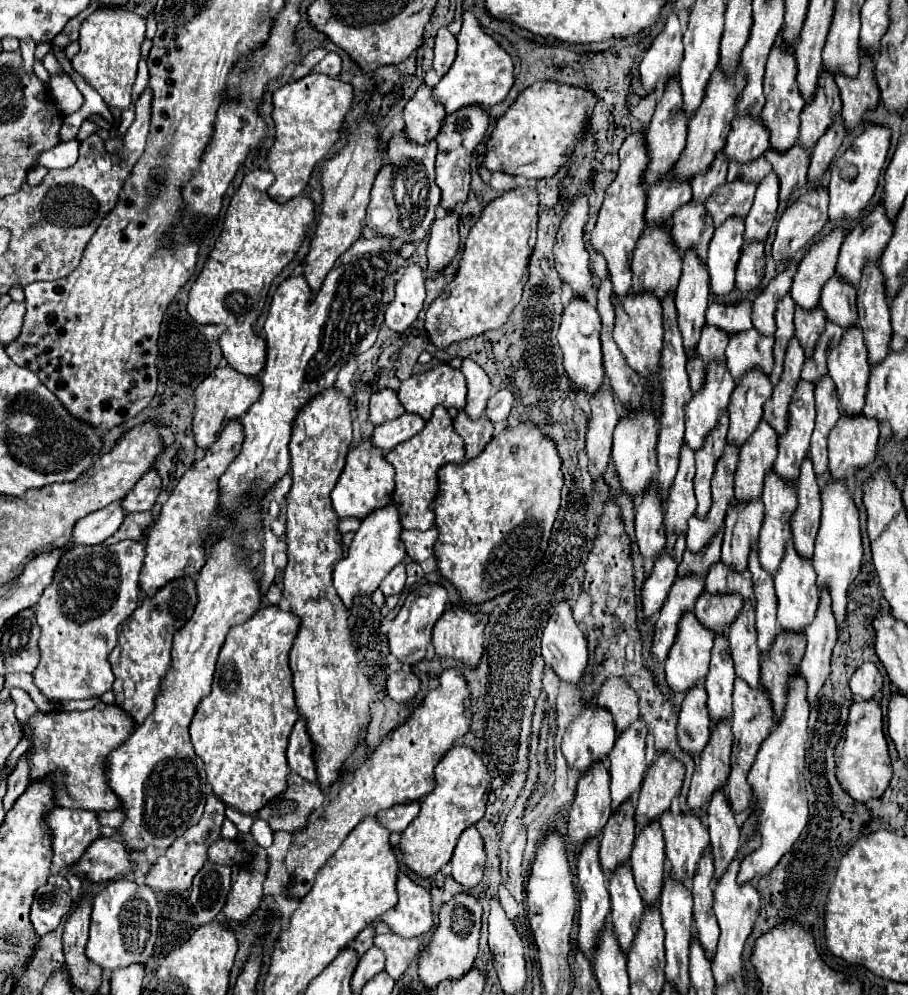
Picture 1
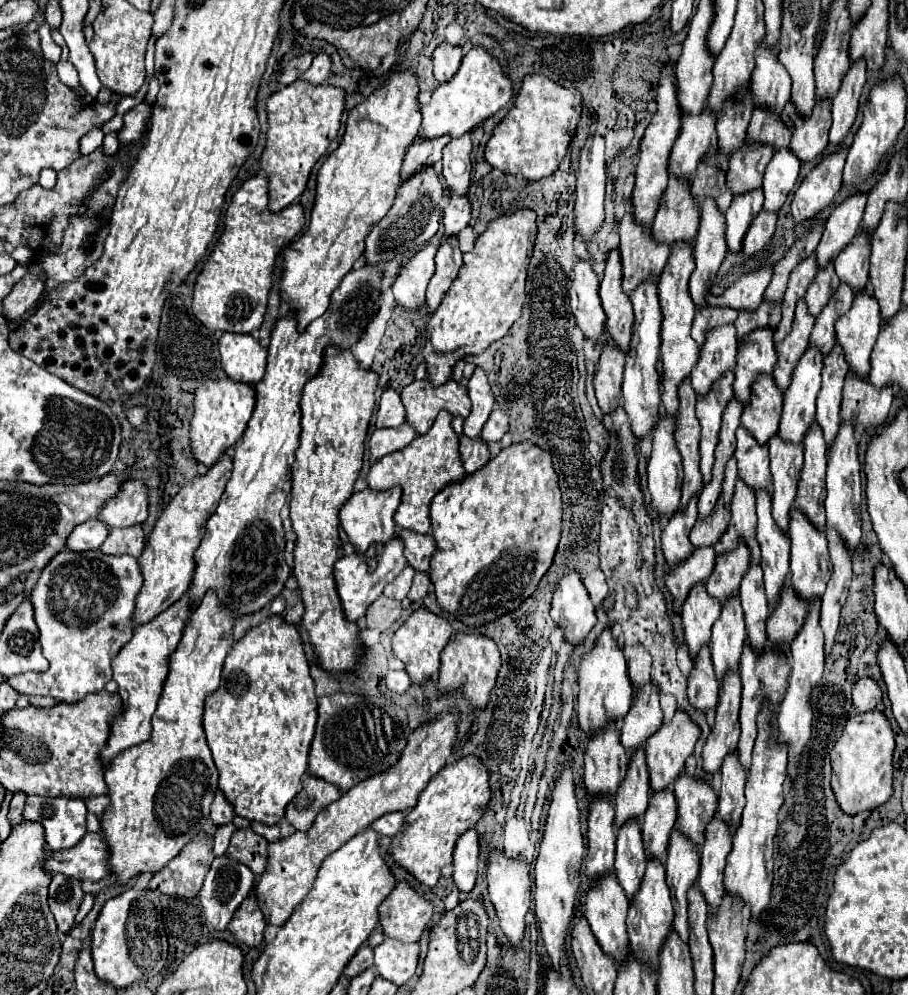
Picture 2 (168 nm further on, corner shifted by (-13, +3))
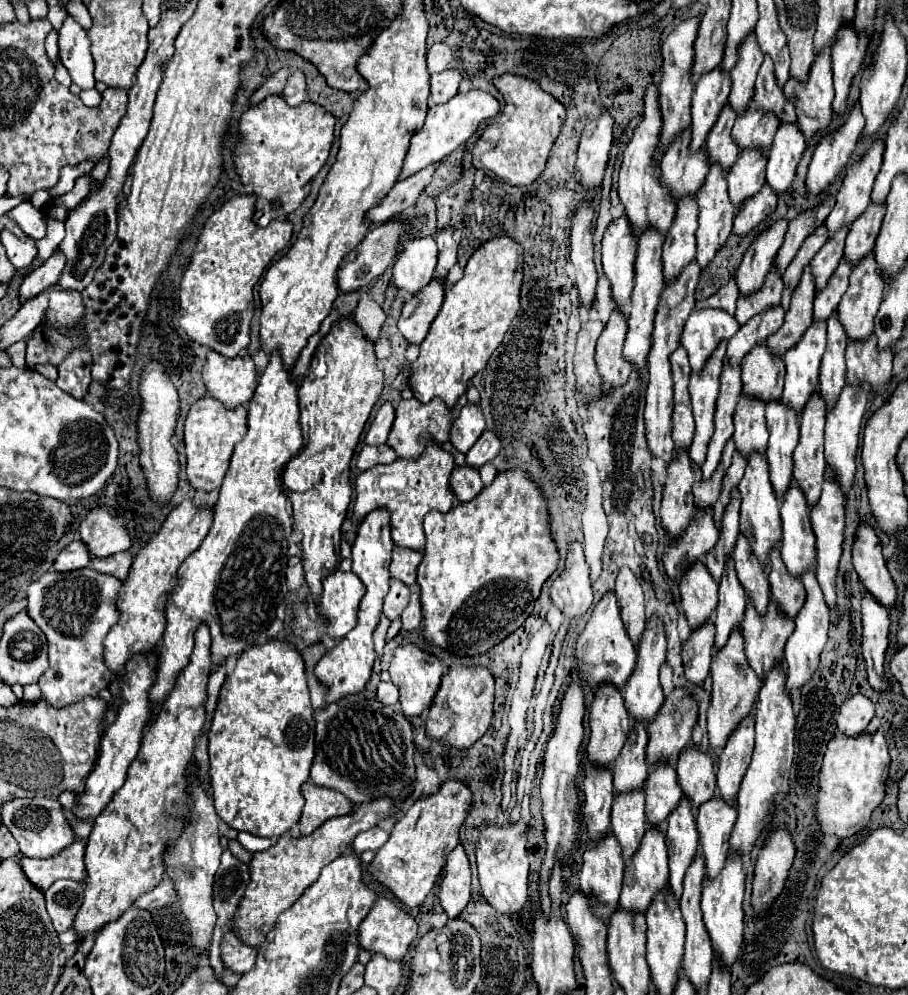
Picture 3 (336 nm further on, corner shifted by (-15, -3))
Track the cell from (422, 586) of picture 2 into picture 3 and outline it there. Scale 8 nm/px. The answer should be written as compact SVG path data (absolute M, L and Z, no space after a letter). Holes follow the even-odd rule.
M413 593L413 595L411 595L411 601L409 601L405 613L401 613L401 619L403 619L403 629L401 629L401 631L415 631L415 629L421 625L423 615L421 615L419 593Z

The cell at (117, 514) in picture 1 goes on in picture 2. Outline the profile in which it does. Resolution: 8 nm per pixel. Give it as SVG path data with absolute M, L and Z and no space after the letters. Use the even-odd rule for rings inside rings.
M89 519L73 529L73 533L67 537L65 549L75 551L75 553L99 549L99 545L107 539L107 535L109 535L109 531L105 531L105 527L101 527L101 523L97 523L97 519Z

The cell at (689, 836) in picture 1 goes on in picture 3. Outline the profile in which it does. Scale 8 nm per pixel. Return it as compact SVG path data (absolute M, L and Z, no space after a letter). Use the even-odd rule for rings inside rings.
M687 747L677 761L677 781L693 809L715 797L715 773L711 757L695 747Z

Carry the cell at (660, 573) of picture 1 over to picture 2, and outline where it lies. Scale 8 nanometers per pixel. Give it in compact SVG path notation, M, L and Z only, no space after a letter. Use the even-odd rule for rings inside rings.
M691 497L685 509L677 509L669 521L663 527L661 541L663 541L663 553L667 559L667 565L677 565L691 553L689 543L689 531L697 521L697 497Z

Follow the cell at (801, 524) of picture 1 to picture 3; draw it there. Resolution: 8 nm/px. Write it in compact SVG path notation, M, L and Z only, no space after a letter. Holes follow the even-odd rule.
M813 395L801 413L801 439L795 447L795 481L805 493L809 505L819 501L823 487L823 469L827 467L823 457L823 429L825 429L825 403L819 395Z

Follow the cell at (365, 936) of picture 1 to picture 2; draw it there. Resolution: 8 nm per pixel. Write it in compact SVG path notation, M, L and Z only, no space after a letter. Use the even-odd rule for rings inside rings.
M365 943L359 951L357 951L357 955L349 961L349 965L345 967L345 971L343 971L343 975L347 977L347 979L353 979L355 975L361 975L367 967L371 967L373 965L373 949Z

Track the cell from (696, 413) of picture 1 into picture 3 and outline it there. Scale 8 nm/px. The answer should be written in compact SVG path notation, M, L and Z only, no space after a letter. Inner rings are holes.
M721 309L693 311L685 321L681 333L681 345L689 353L689 363L695 373L701 373L703 365L717 349L719 341L729 341L739 331L739 323L733 315Z

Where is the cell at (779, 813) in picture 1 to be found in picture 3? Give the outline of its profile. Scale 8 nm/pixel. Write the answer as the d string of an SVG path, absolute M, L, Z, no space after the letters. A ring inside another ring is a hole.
M807 571L803 575L803 585L807 589L807 601L803 605L803 609L799 611L799 615L795 617L795 631L793 635L789 637L787 645L785 645L785 661L787 661L787 685L785 685L785 691L789 697L795 697L795 693L799 693L803 689L805 683L811 681L813 673L817 671L819 667L819 655L829 639L829 627L831 627L831 621L829 621L829 609L823 601L823 593L821 593L821 587L817 583L817 577L815 577L815 571Z

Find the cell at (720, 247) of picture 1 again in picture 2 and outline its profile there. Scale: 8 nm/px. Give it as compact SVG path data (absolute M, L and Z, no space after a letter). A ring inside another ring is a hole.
M761 187L733 197L731 207L725 213L729 251L733 251L733 253L741 251L741 239L745 237L745 231L749 229L749 223L753 221L757 211L761 211L761 209L763 209L763 191L761 191Z

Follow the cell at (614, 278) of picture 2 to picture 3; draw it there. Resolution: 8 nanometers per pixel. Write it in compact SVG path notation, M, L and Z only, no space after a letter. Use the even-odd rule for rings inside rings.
M627 217L613 221L603 237L603 273L611 283L611 295L619 309L627 311L633 289L633 263L637 239L631 233Z

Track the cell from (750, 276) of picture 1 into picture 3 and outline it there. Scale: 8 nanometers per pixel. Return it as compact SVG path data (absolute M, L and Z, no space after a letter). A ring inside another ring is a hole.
M765 185L755 197L747 199L745 205L739 209L735 217L733 233L737 233L739 237L745 237L751 231L755 231L761 225L761 221L765 221L765 217L775 211L775 205L777 205L777 197L771 191L771 187Z

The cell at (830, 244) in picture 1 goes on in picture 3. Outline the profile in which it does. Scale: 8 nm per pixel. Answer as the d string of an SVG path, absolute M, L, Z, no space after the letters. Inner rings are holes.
M875 141L865 157L847 169L843 185L835 197L837 203L825 221L829 237L833 237L839 227L851 227L853 221L857 221L857 217L861 217L863 211L869 207L873 181L881 169L883 147L883 141Z

